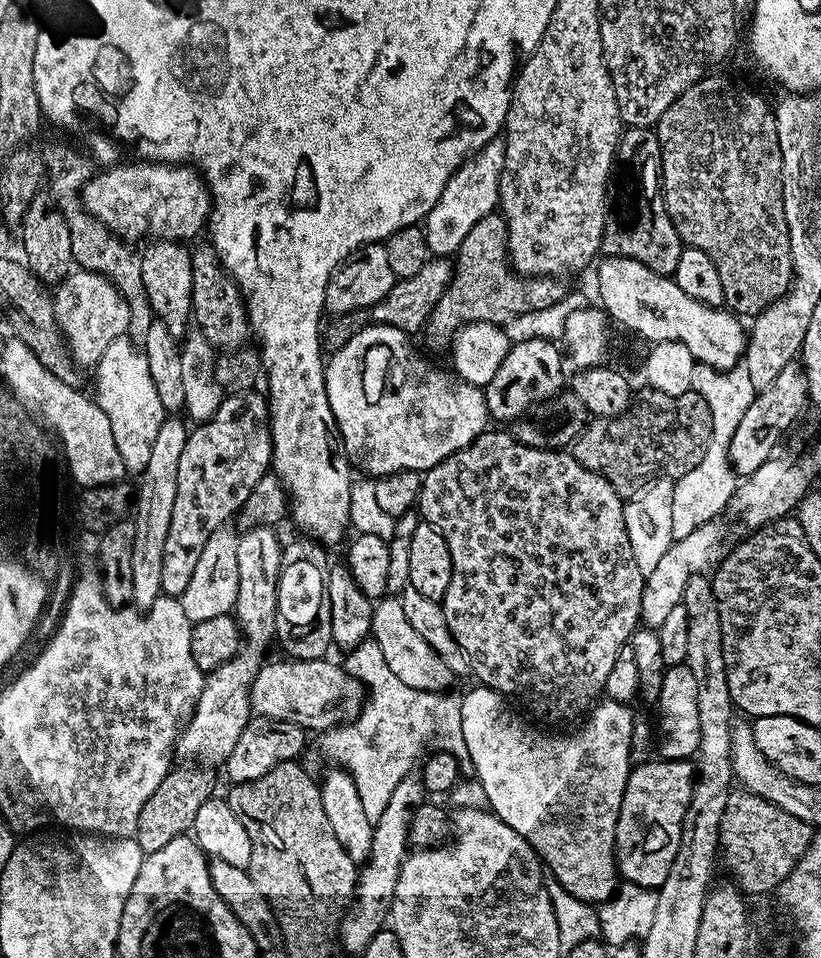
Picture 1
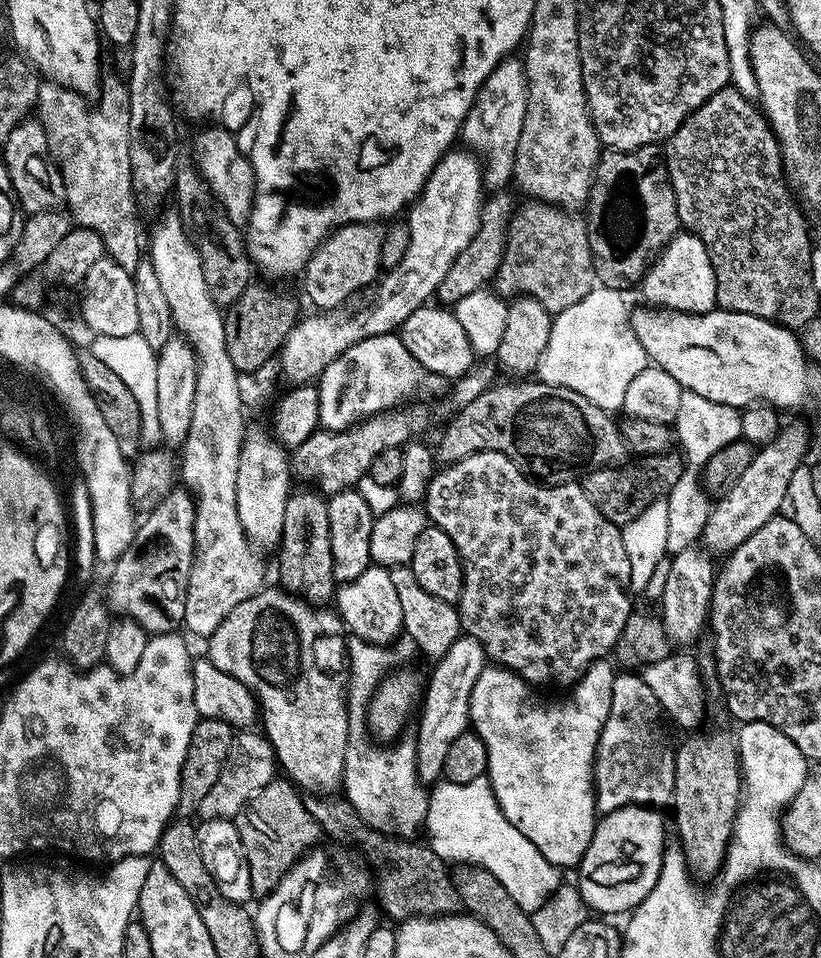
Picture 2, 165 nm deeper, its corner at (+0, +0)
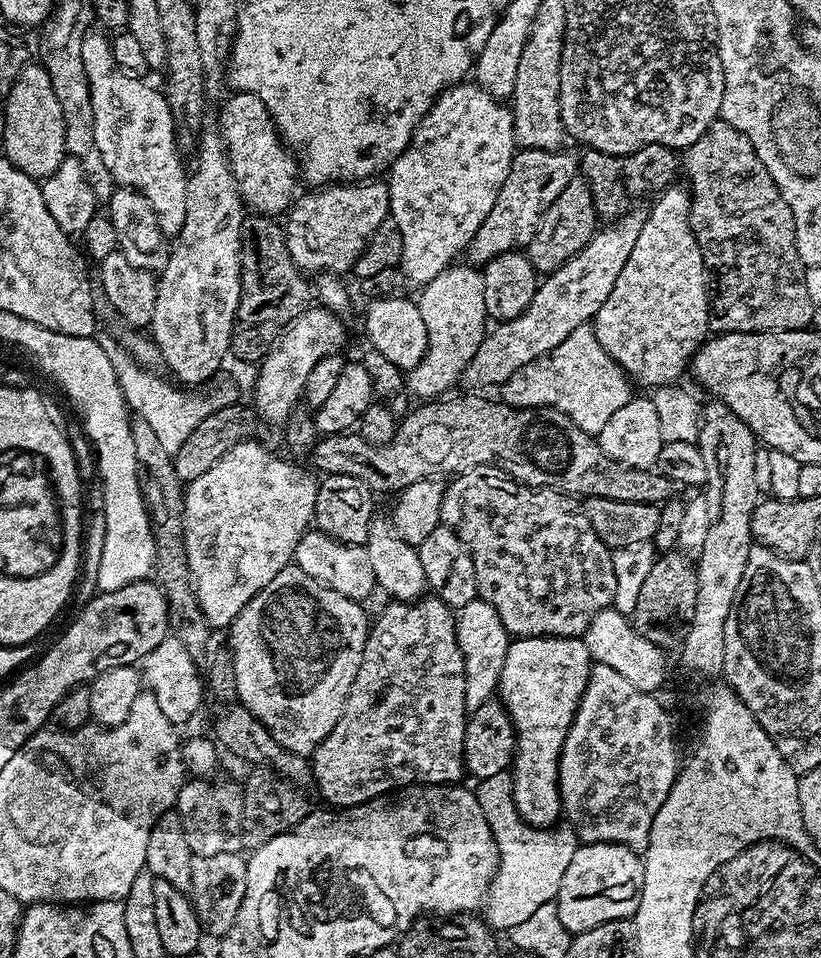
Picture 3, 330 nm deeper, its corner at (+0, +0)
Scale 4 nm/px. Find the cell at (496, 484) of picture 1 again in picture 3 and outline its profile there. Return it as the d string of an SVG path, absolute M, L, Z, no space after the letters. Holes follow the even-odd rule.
M471 468L468 472L459 473L455 478L447 481L442 498L440 522L446 525L470 550L470 558L474 558L474 570L478 578L476 595L481 600L490 602L494 610L498 610L498 618L502 618L502 626L507 630L509 637L522 636L579 636L583 637L591 620L604 609L611 609L616 599L616 579L612 565L612 552L594 534L594 526L590 526L590 518L586 518L584 509L579 499L571 495L558 492L554 488L530 488L527 484L519 483L511 478L505 478L499 468Z

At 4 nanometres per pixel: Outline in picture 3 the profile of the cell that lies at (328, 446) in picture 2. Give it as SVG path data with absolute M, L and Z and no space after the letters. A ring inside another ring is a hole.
M633 206L629 208L623 216L618 216L615 220L605 223L596 231L590 238L590 242L586 242L586 246L582 246L582 250L578 250L578 254L574 254L574 258L570 258L562 266L558 266L558 270L547 273L537 283L534 298L530 298L530 306L526 306L524 314L513 320L499 321L495 325L496 329L493 327L487 333L481 345L478 346L477 353L465 366L462 375L463 383L468 383L472 387L469 389L472 390L488 390L484 388L490 387L491 384L493 386L502 385L516 370L534 362L535 359L548 355L576 328L587 325L595 317L602 302L606 302L606 298L610 298L610 290L614 290L614 282L618 282L618 274L622 274L622 266L626 266L626 261L630 259L630 253L634 251L634 242L638 242L638 234L642 234L642 226L646 226L647 217L647 207Z

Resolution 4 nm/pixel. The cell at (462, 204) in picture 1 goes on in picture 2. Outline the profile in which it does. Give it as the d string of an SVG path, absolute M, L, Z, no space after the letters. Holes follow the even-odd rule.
M520 58L502 61L476 92L476 100L464 119L462 140L469 144L465 145L482 161L485 189L502 190L513 181L514 154L518 150L522 122L526 118L527 101L528 79L524 77L524 62Z

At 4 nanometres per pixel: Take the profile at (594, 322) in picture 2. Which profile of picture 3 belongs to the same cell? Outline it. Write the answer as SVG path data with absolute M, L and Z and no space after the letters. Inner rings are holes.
M584 325L571 332L548 355L516 370L499 385L498 396L512 408L556 408L584 433L598 436L614 412L633 397L630 386L627 373L598 342L595 329Z

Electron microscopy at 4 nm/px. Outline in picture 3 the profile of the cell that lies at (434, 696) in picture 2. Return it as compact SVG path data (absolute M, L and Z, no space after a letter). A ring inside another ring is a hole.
M478 598L474 602L466 602L466 606L462 606L455 613L455 618L458 646L464 659L466 706L471 713L478 710L482 702L491 700L497 695L510 637L502 626L502 618L498 618L498 610L494 610L494 606L490 606L490 602L485 600Z

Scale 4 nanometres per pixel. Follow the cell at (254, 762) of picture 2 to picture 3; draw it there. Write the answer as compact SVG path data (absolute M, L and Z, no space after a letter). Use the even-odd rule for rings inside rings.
M192 778L180 788L175 811L180 813L180 820L184 823L186 842L193 857L240 852L244 827L243 787L232 780L220 780L216 785L207 784L208 782L204 778Z

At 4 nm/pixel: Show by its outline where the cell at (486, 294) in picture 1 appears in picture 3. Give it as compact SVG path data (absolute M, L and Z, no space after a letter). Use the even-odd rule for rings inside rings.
M577 174L568 183L566 190L562 190L562 194L558 194L558 198L554 198L552 205L544 212L538 230L526 249L530 262L540 274L558 270L558 266L574 258L574 254L578 254L578 250L582 250L582 246L590 242L596 231L598 231L598 217L594 198L590 194L590 186L584 181L583 176Z

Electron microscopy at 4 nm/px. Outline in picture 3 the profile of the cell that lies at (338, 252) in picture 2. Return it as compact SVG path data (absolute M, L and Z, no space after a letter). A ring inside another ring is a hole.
M372 178L367 182L333 182L308 191L312 192L295 197L283 221L284 241L290 250L290 258L305 274L351 273L374 230L389 219L387 183L383 179Z

